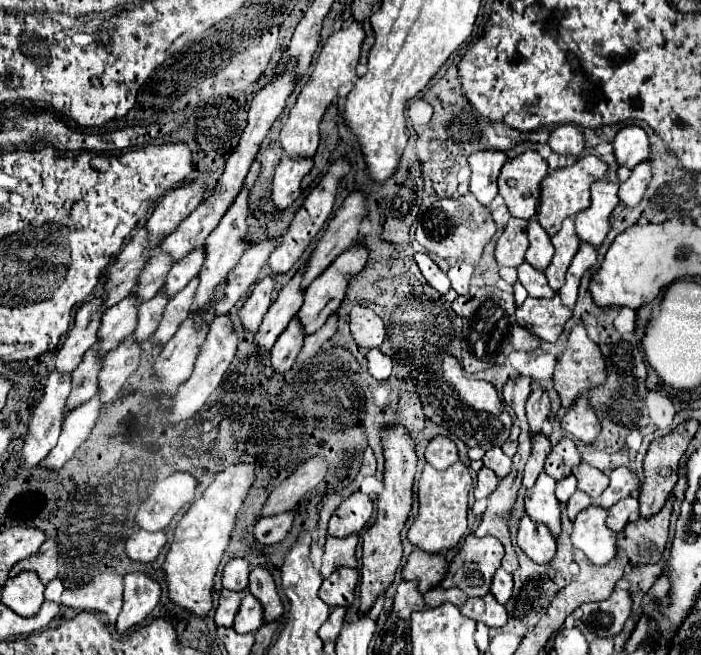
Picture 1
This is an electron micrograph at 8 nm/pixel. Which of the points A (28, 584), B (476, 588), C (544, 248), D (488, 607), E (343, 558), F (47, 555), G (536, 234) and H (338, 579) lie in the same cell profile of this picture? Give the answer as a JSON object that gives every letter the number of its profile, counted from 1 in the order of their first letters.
{"A":1,"B":2,"C":3,"D":4,"E":5,"F":6,"G":3,"H":7}

